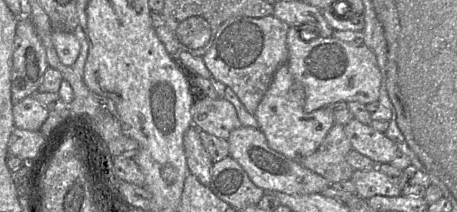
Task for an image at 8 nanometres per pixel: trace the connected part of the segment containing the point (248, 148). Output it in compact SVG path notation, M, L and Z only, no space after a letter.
M241 126L230 133L227 142L229 155L243 167L251 181L265 192L307 195L321 193L332 185L327 179L309 170L301 163L273 150L259 128Z

